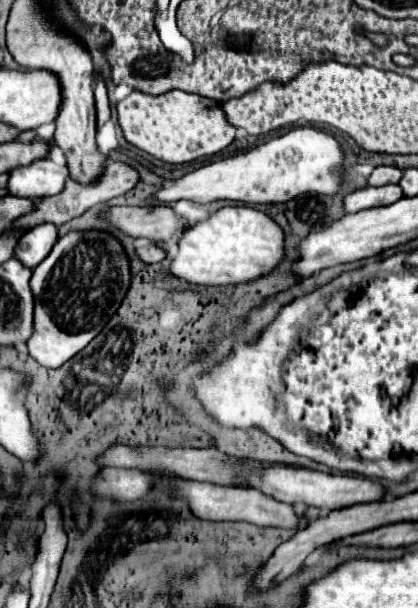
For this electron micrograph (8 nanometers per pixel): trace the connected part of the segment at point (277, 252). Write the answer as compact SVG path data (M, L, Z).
M222 206L210 218L190 224L178 236L178 252L170 262L170 272L192 284L234 284L248 282L270 272L284 250L284 234L278 224L250 206Z

